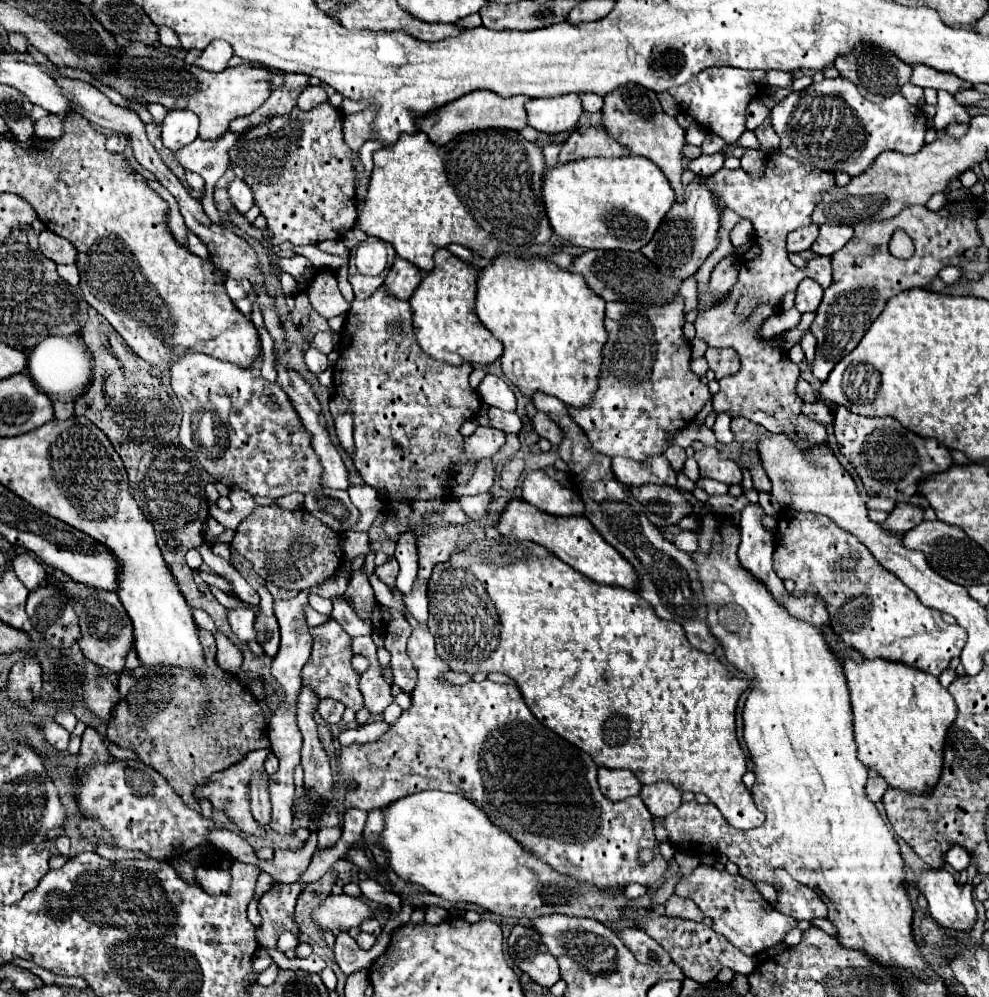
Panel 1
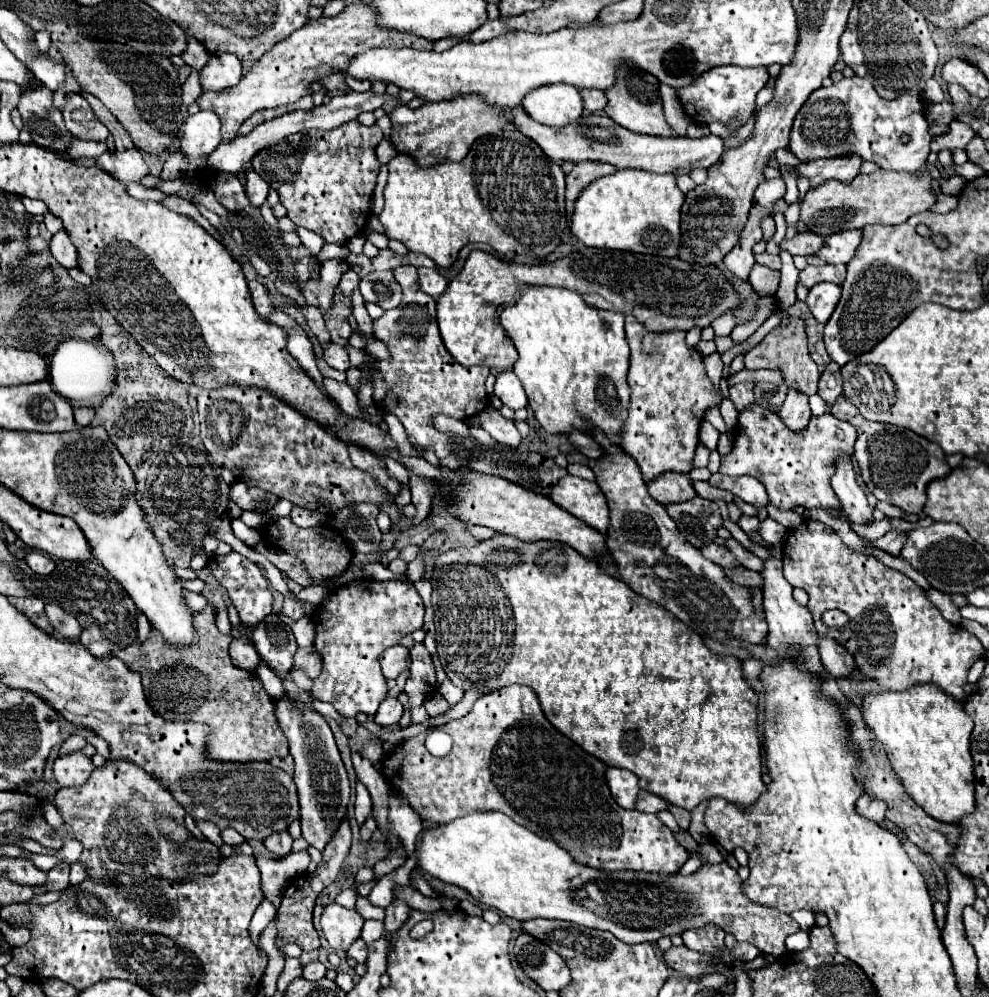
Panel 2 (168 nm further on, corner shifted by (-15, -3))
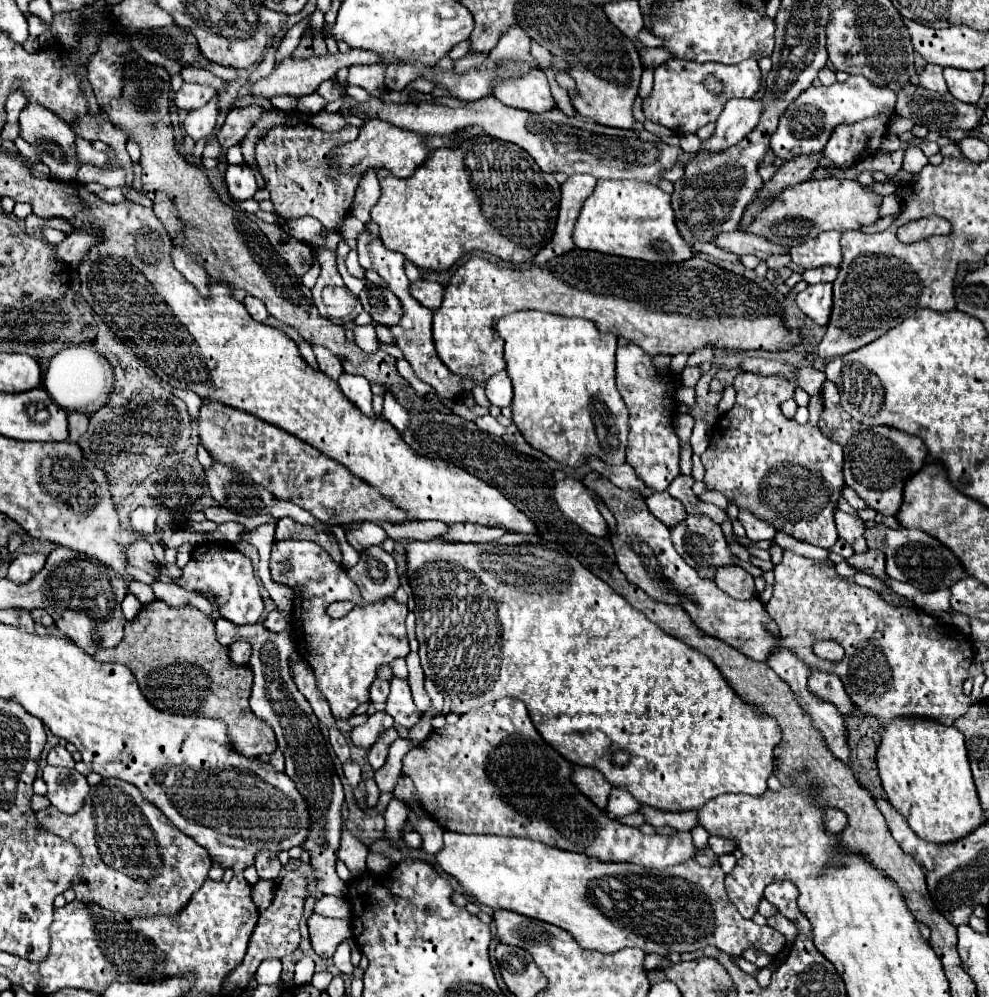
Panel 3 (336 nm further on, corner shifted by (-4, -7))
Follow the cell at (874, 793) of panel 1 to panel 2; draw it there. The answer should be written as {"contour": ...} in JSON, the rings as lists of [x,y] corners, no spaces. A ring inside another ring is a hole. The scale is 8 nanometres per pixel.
{"contour":[[[869,793],[861,795],[857,801],[857,811],[873,821],[883,821],[885,819],[885,811],[887,811],[887,803],[879,801],[877,797],[871,797]]]}

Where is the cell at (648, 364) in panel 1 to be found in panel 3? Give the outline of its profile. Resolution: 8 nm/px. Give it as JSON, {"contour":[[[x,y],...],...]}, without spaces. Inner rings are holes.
{"contour":[[[618,339],[616,351],[616,383],[618,391],[630,411],[630,435],[626,449],[626,463],[634,467],[640,479],[656,489],[666,491],[670,481],[680,475],[678,459],[680,445],[674,433],[674,417],[676,417],[676,401],[666,397],[666,389],[674,383],[676,377],[670,373],[658,373],[652,367],[652,357],[646,355],[638,345]]]}

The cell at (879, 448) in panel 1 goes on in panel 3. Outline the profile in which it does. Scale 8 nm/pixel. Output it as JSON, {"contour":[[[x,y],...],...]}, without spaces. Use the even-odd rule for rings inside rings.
{"contour":[[[828,379],[822,385],[820,397],[822,397],[824,409],[820,413],[818,427],[828,439],[840,443],[844,449],[844,481],[846,481],[846,485],[850,485],[868,503],[868,507],[872,507],[876,513],[896,515],[902,505],[902,489],[904,489],[906,481],[914,473],[918,473],[920,467],[924,465],[924,457],[928,453],[924,443],[918,437],[898,431],[894,427],[886,427],[886,425],[866,427],[864,423],[858,423],[852,417],[848,417],[848,413],[840,405],[836,385]]]}

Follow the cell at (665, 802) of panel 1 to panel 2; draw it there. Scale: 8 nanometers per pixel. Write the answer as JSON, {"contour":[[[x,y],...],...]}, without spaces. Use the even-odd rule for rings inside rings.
{"contour":[[[647,791],[639,793],[637,805],[635,805],[635,809],[645,811],[645,813],[661,813],[661,811],[665,811],[669,807],[671,805],[667,801],[663,801],[659,795],[653,795],[653,793],[647,793]]]}

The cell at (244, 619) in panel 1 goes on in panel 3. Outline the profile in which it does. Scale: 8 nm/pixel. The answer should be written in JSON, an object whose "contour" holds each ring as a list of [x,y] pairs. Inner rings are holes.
{"contour":[[[214,541],[196,545],[192,551],[192,559],[182,569],[182,575],[178,579],[174,579],[172,583],[176,583],[182,589],[188,589],[188,591],[200,591],[204,595],[212,595],[214,601],[218,603],[220,615],[224,619],[232,621],[234,625],[258,623],[258,619],[264,611],[264,603],[262,603],[262,597],[258,591],[258,581],[256,581],[250,559],[242,551],[224,549],[222,545],[218,545]]]}

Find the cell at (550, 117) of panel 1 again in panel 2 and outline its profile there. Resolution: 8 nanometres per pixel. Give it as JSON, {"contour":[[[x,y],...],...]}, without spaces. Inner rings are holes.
{"contour":[[[545,85],[523,99],[523,109],[541,125],[563,129],[583,115],[583,97],[571,85]]]}

